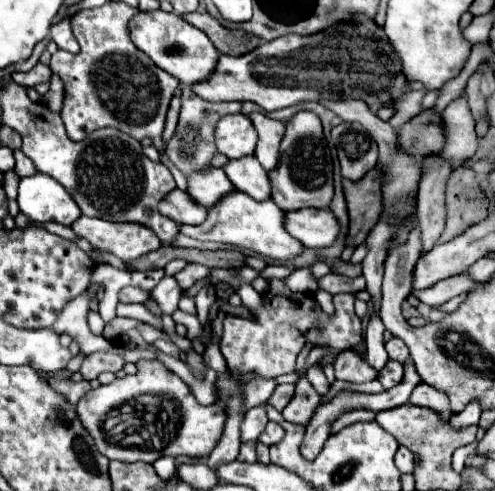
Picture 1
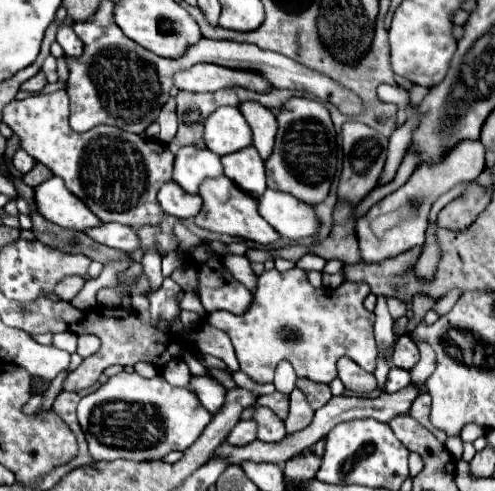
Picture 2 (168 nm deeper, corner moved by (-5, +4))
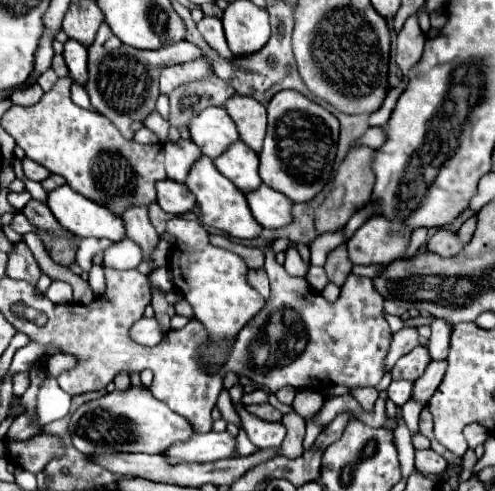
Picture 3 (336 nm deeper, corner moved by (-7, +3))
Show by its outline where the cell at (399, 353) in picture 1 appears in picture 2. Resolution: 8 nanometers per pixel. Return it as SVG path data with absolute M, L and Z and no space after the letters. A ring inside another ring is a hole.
M399 336L393 352L393 364L397 368L409 371L420 358L417 344L409 336Z

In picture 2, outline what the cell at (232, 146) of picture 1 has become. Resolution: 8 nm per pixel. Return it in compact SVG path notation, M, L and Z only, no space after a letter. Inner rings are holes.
M219 108L205 120L205 144L211 152L225 156L251 146L251 130L237 108Z

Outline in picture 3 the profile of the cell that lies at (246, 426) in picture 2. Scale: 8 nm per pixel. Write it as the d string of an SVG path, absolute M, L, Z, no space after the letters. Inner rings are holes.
M229 431L223 433L203 433L203 435L191 435L191 439L183 443L175 443L175 447L169 447L161 455L179 465L179 463L207 463L207 461L219 461L225 457L233 457L237 453L237 439L229 435Z

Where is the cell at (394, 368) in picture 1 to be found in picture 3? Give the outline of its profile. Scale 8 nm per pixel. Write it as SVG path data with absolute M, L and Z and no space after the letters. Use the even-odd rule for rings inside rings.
M393 381L387 389L389 399L395 405L405 405L411 399L411 391L413 391L413 383L411 381Z

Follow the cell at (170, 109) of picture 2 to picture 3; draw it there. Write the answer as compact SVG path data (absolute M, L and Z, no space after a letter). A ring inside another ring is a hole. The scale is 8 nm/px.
M153 111L151 115L147 115L147 119L143 119L143 125L153 131L161 141L165 141L169 137L169 121L165 121L157 111Z

